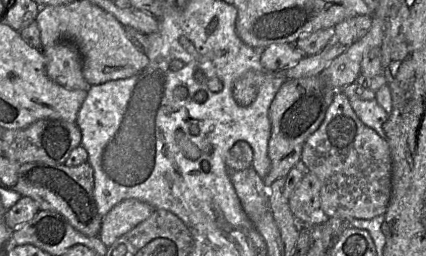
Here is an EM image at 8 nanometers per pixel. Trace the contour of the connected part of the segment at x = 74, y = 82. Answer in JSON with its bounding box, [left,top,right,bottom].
[43,41,90,91]

